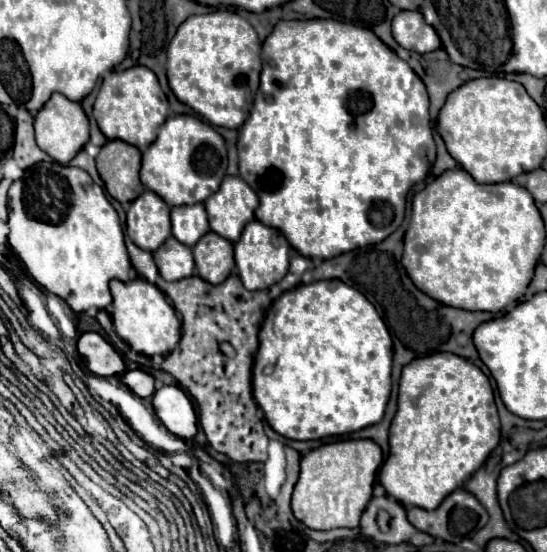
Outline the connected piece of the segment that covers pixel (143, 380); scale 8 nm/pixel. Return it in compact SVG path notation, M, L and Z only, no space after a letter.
M129 370L121 376L121 382L139 398L149 398L155 392L155 380L143 370Z

